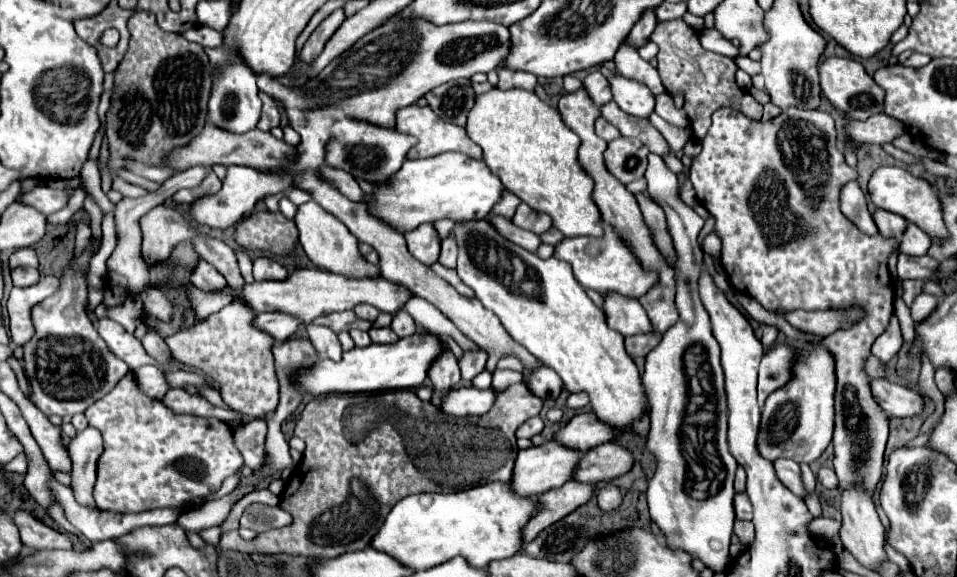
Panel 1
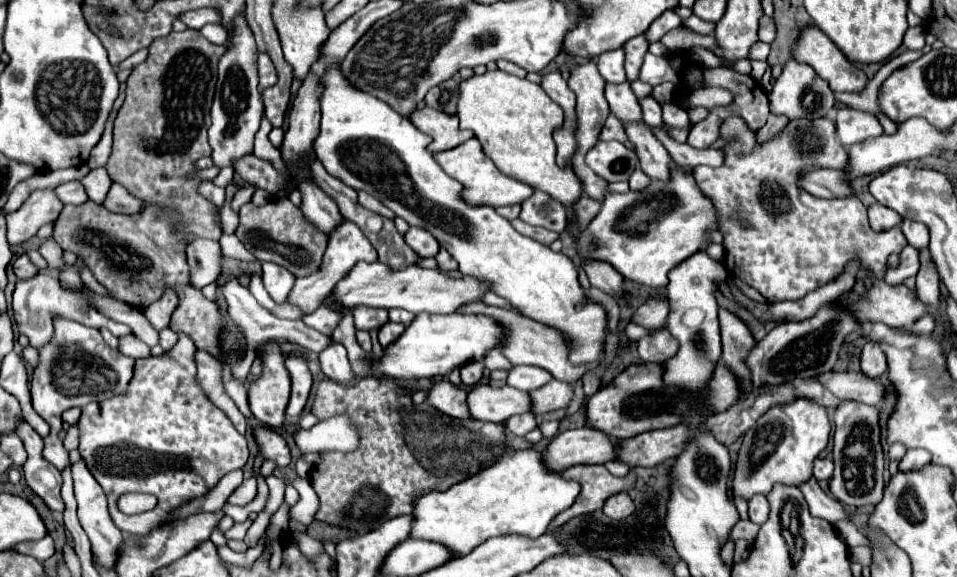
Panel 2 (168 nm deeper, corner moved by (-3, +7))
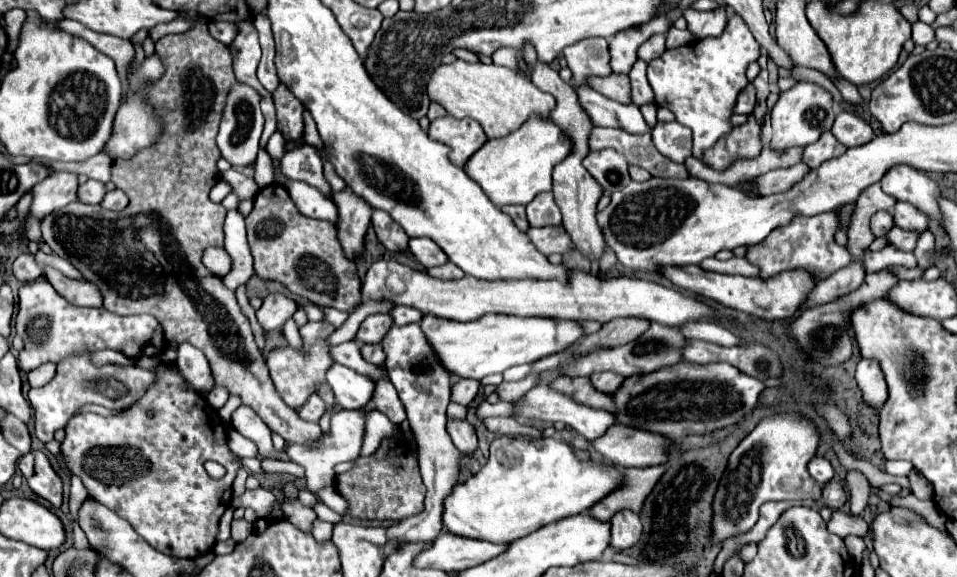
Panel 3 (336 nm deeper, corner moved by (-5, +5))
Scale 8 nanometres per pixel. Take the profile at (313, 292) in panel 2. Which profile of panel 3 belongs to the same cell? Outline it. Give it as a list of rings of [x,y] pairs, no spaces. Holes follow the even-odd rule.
[[[351,187],[333,193],[333,201],[339,209],[339,225],[337,225],[339,241],[345,249],[345,255],[351,261],[357,261],[359,253],[363,251],[363,237],[367,225],[371,223],[373,207],[365,199],[359,199],[359,195],[351,191]]]

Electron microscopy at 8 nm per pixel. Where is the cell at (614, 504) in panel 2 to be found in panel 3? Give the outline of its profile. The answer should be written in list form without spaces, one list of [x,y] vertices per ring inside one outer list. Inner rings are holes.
[[[619,511],[611,519],[611,547],[619,549],[619,551],[631,549],[633,545],[639,543],[641,531],[643,531],[643,527],[641,527],[639,515],[635,515],[631,511]]]

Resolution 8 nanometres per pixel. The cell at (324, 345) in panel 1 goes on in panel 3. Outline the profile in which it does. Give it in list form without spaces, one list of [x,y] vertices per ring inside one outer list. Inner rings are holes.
[[[335,363],[327,371],[327,383],[335,393],[335,401],[343,409],[363,409],[369,403],[375,389],[375,385],[367,377],[339,363]]]

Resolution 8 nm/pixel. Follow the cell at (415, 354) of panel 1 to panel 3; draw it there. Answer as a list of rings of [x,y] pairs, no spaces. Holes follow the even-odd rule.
[[[425,315],[423,331],[439,355],[439,361],[449,373],[459,377],[483,379],[493,373],[503,373],[515,365],[531,365],[543,357],[563,353],[585,337],[583,327],[577,321],[543,319],[543,317],[515,317],[515,315],[483,315],[477,321],[455,323],[451,319],[439,319]]]

